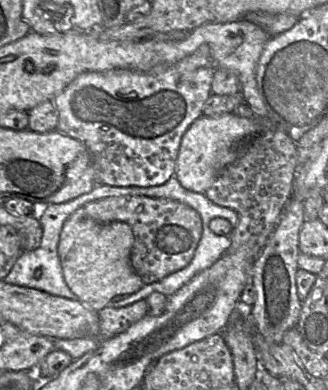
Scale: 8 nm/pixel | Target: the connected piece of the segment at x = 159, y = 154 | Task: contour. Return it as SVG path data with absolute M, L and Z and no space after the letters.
M203 44L177 63L155 67L144 73L126 69L83 72L53 100L58 110L57 130L77 139L86 147L91 156L97 185L162 185L175 176L182 136L189 126L202 116L203 106L212 94L211 82L215 68L208 45Z

